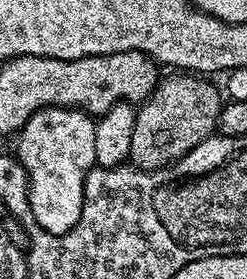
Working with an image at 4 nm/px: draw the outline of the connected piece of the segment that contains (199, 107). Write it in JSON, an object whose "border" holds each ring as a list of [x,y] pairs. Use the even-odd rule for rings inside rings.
{"border":[[[174,73],[171,79],[163,78],[153,93],[135,110],[135,128],[129,162],[141,171],[158,171],[184,158],[191,149],[200,145],[210,135],[218,131],[218,118],[224,106],[224,95],[210,84],[211,80],[194,73]]]}

